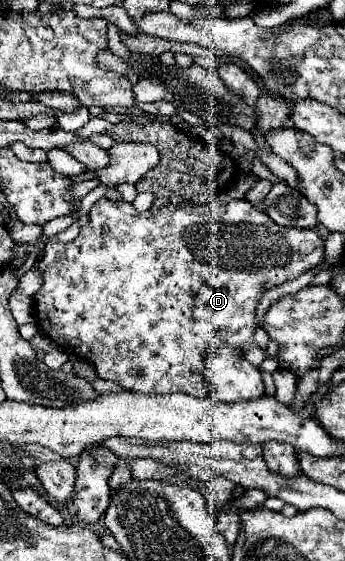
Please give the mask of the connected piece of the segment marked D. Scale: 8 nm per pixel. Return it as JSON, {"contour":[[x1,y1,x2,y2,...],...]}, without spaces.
{"contour":[[99,199,89,213,89,223,81,227,79,235,71,243,53,243,49,241,43,249,41,259,37,261,39,271,43,273,43,287,35,293,35,317,41,333,47,335,55,345,65,349,67,353,75,353,79,357,73,359,73,373,85,377,87,381,95,381,97,375,101,379,109,379,113,383,119,383,121,387,137,393,151,393,151,395,169,395,169,393,187,393,193,397,207,397,209,393,199,393,199,383,203,383,203,359,205,349,219,347,221,343,229,343,237,349,241,349,243,343,253,339,253,333,257,329,257,317,255,307,257,301,265,291,269,291,275,285,281,285,289,279,295,279,303,275,305,271,313,269,315,265,325,261,325,241,317,235,317,229,287,229,275,225,265,213,257,211,249,201,229,201,227,205,219,203,207,203,207,205,167,205,157,211,135,211,131,203,127,201,109,201]]}

